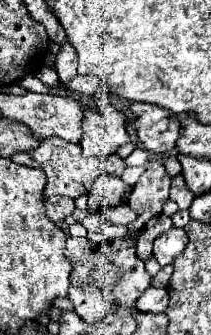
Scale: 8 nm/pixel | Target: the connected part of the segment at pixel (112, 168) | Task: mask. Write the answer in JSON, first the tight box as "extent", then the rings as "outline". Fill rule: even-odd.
{"extent":[100,155,126,175],"outline":[[[111,155],[111,157],[107,157],[105,160],[100,160],[101,161],[101,173],[108,173],[110,175],[121,175],[121,173],[124,172],[126,169],[126,164],[123,161],[123,159],[119,159],[117,155]]]}

